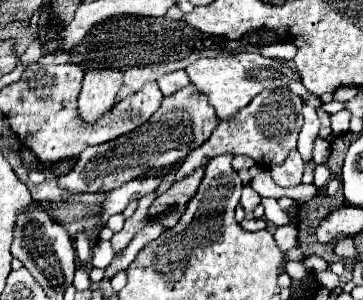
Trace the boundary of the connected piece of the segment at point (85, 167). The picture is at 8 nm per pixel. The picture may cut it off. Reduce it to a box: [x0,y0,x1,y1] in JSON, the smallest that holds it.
[58,84,218,192]

